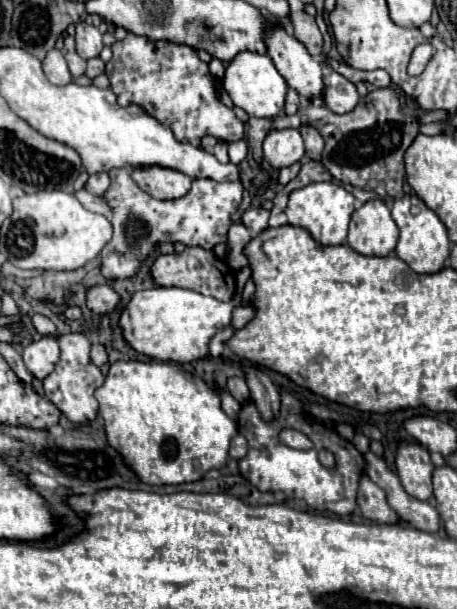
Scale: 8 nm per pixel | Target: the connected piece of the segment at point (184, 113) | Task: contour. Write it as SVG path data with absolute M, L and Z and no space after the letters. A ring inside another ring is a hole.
M130 32L122 42L116 42L112 46L112 52L114 52L114 56L106 64L106 74L110 78L110 84L112 84L110 88L116 94L120 106L136 104L136 106L144 108L152 118L156 118L160 124L170 128L172 134L176 136L176 140L190 142L192 146L200 146L202 136L214 136L214 138L224 140L224 142L242 140L244 124L234 116L234 112L230 108L226 108L218 100L212 74L208 72L208 64L198 58L198 52L194 48L166 42L166 40L152 44L144 36L136 36Z

